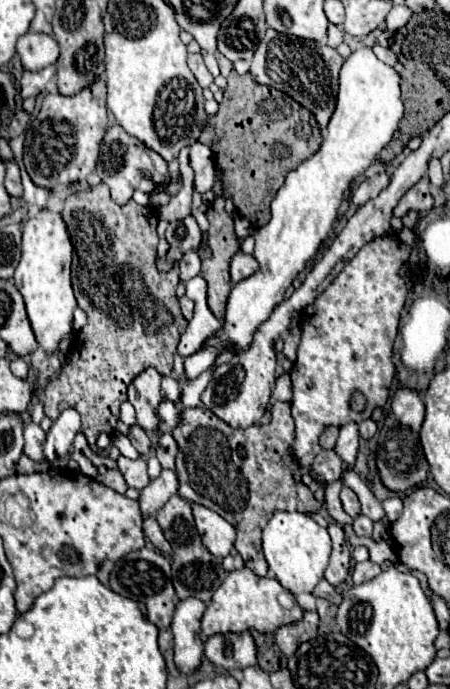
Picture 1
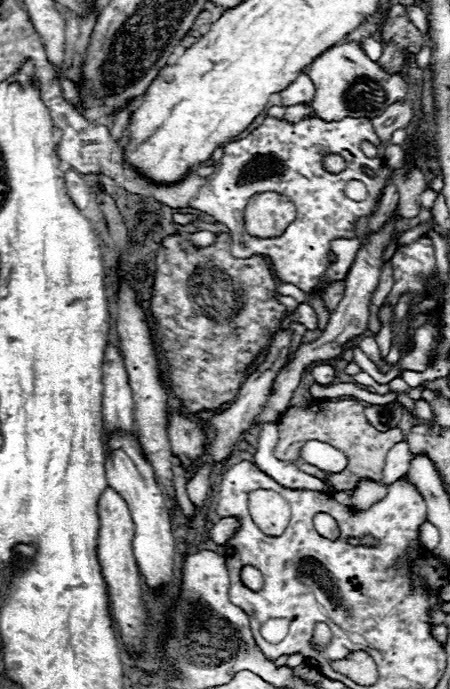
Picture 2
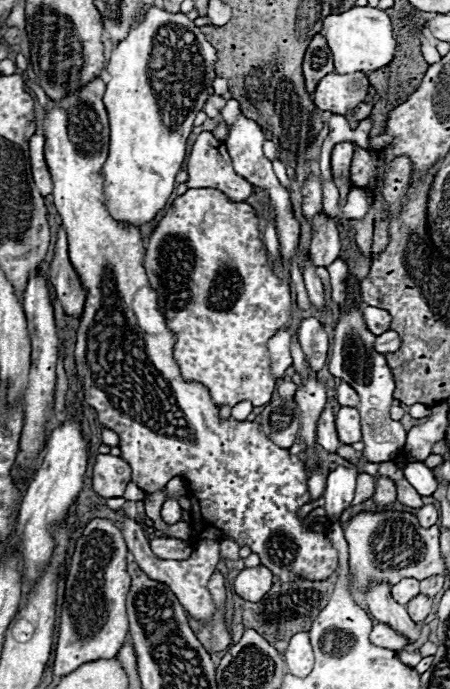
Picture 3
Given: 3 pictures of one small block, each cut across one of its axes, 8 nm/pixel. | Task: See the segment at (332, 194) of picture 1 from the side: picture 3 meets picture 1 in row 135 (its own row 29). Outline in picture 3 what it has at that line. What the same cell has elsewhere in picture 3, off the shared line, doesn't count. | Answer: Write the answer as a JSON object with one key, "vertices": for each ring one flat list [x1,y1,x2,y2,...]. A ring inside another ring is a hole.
{"vertices":[[352,6,342,14,330,14,324,20,324,36,332,50,334,68,338,74,374,72,390,64,396,52,396,34,388,14,380,8]]}

